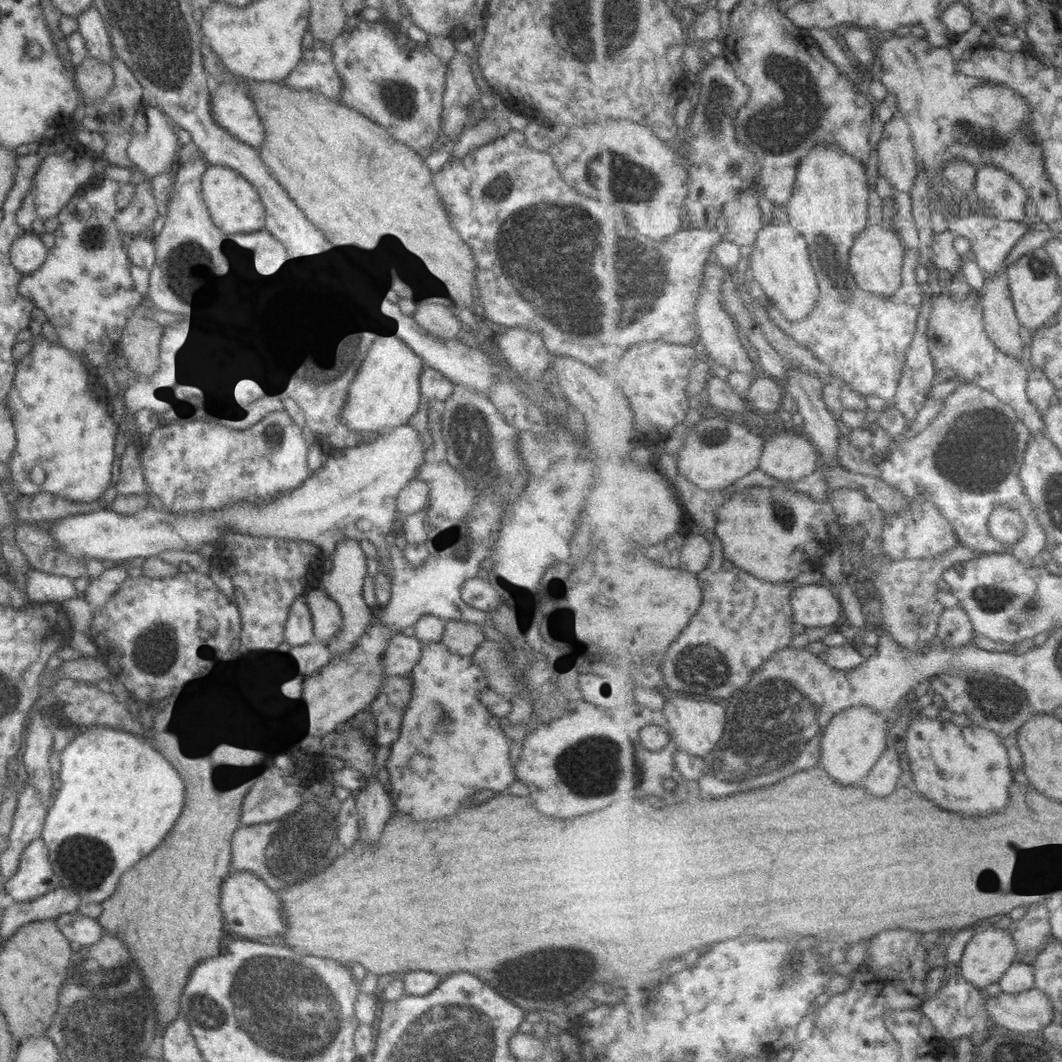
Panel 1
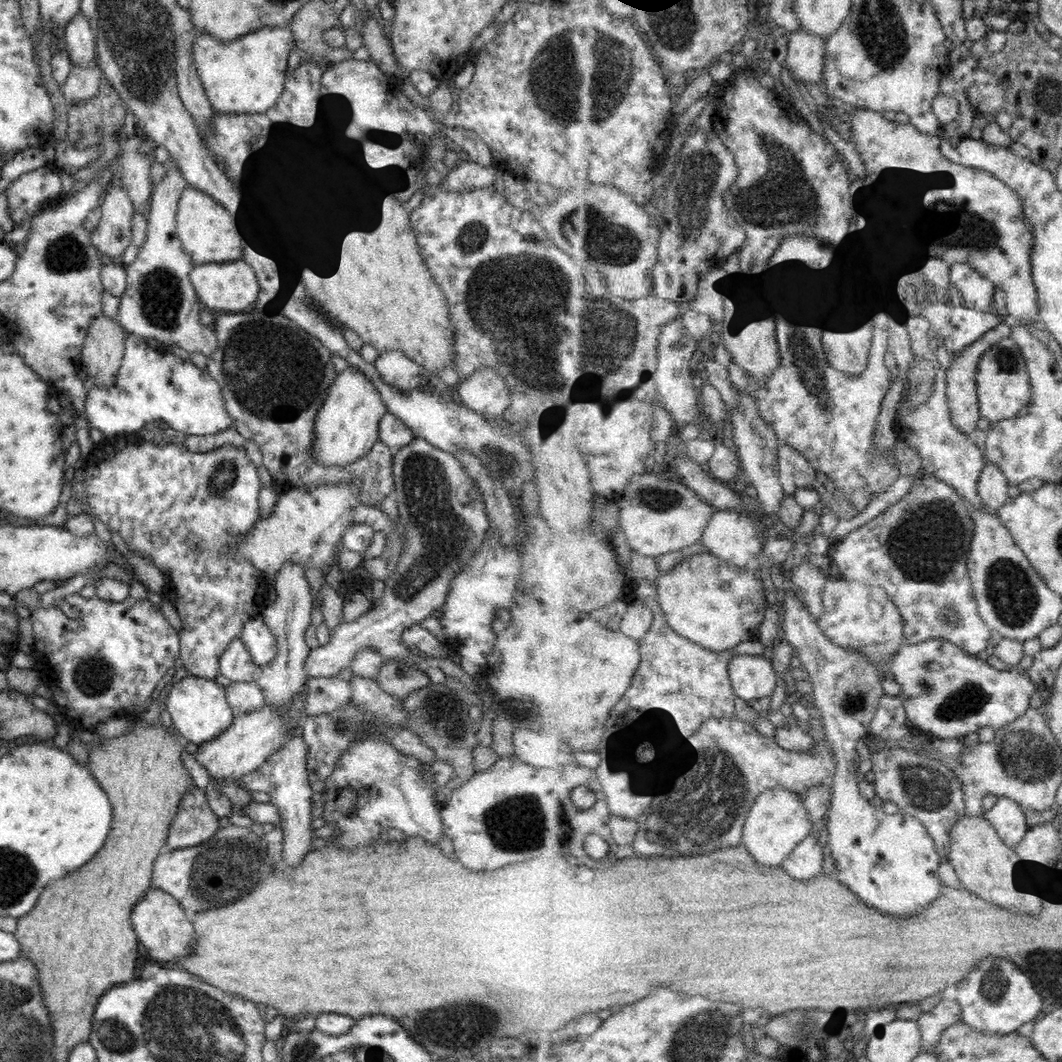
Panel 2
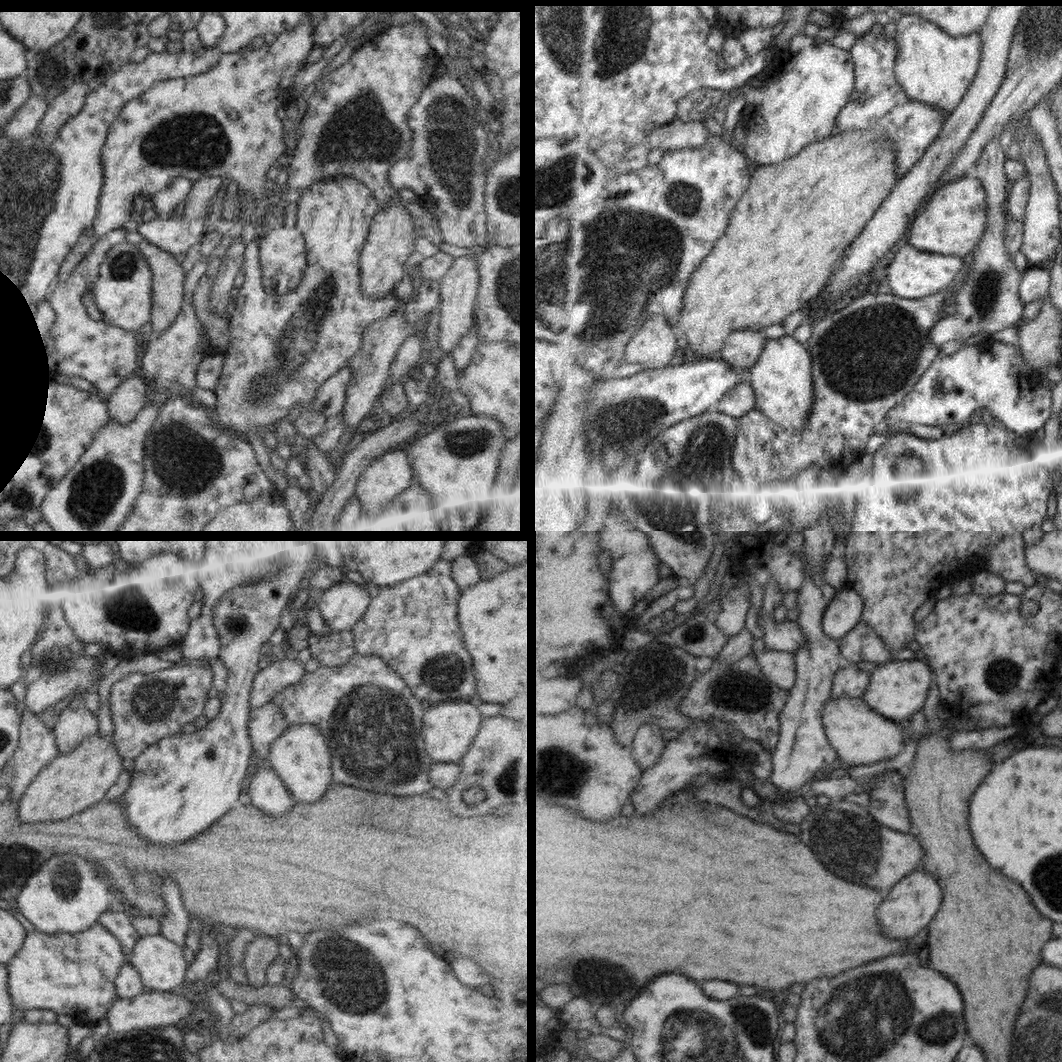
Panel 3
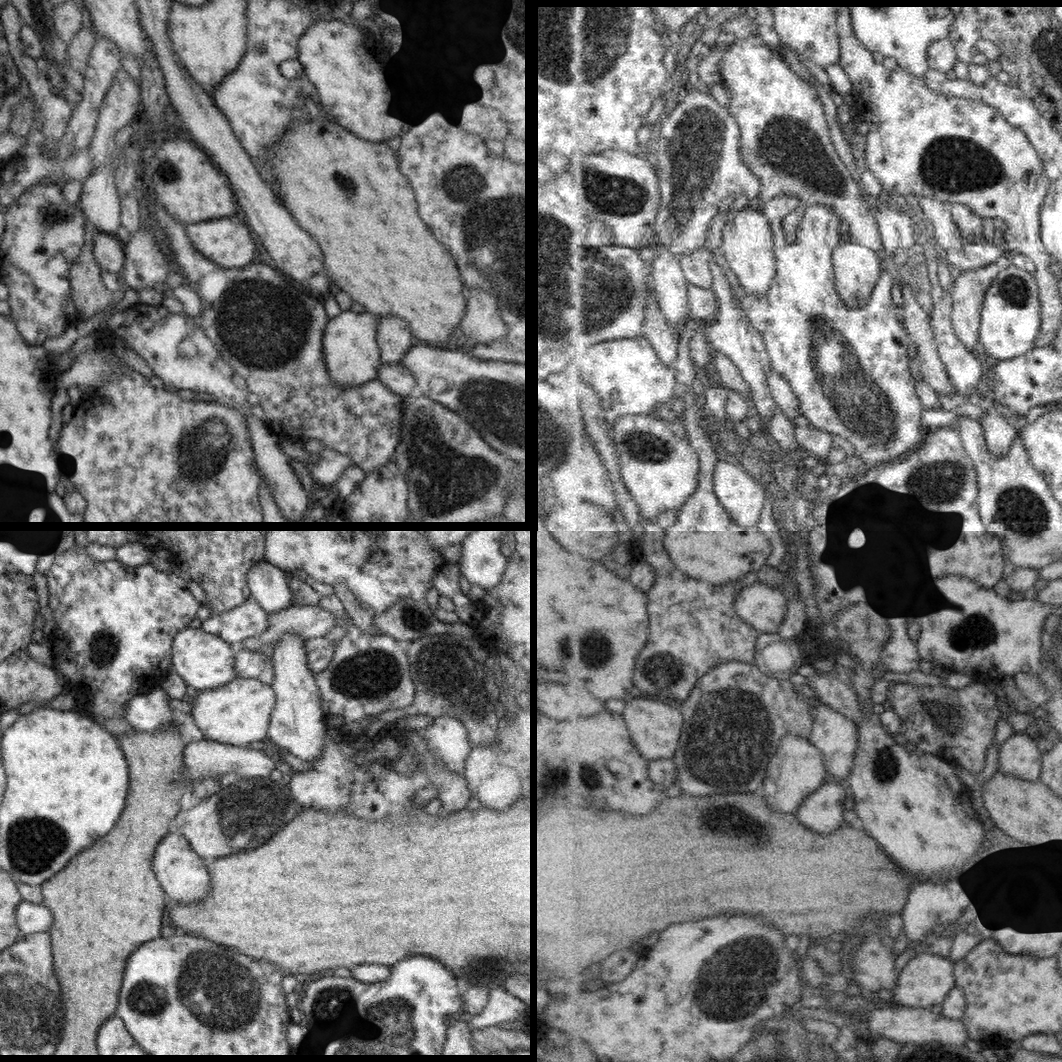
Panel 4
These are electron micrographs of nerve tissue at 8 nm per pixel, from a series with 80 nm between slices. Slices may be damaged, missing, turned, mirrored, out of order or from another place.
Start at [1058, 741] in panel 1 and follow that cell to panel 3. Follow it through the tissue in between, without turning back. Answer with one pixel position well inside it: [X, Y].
[71, 782]

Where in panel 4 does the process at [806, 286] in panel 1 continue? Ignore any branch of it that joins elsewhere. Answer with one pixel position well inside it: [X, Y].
[748, 237]

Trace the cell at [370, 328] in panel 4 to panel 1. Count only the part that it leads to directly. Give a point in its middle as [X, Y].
[385, 393]

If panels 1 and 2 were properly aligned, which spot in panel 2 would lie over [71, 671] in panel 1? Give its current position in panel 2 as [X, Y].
[7, 683]

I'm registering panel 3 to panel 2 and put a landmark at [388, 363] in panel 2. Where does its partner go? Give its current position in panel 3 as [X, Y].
[754, 331]

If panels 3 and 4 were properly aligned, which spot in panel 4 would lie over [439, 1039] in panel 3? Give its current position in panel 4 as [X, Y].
[640, 1037]

